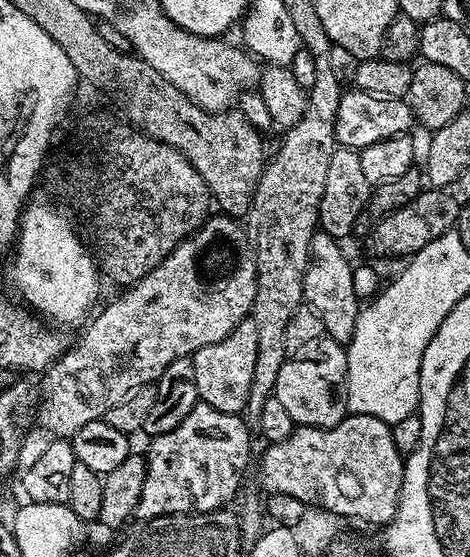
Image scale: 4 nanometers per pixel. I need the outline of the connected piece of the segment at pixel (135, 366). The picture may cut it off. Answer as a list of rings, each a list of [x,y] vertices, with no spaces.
[[[223,214],[209,215],[196,231],[188,233],[179,244],[174,246],[172,253],[157,268],[150,270],[136,283],[127,285],[121,291],[124,293],[117,300],[110,301],[104,309],[101,307],[87,321],[86,327],[83,329],[85,332],[81,334],[77,342],[75,340],[68,351],[63,352],[57,358],[56,363],[43,373],[44,384],[42,383],[38,413],[40,412],[41,426],[46,431],[52,432],[48,434],[56,438],[71,438],[78,430],[82,430],[82,426],[86,426],[86,422],[104,419],[107,412],[114,410],[114,406],[118,406],[118,402],[122,402],[122,398],[126,398],[126,394],[130,394],[130,390],[138,390],[138,386],[155,384],[160,379],[162,370],[166,370],[166,366],[170,366],[170,362],[174,362],[183,356],[191,357],[192,353],[202,346],[210,346],[210,342],[222,342],[222,338],[226,338],[226,334],[230,334],[230,330],[234,330],[234,326],[238,326],[238,322],[249,319],[254,306],[254,294],[256,293],[256,254],[250,243],[249,233],[241,225],[240,229],[236,224],[239,223],[231,216]]]

